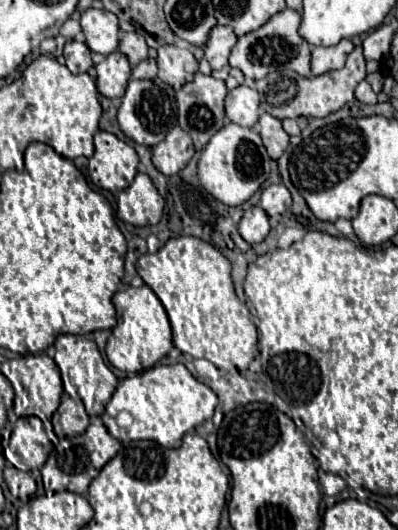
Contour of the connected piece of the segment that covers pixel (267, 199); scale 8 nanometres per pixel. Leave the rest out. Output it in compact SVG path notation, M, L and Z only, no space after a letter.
M273 184L267 186L261 192L261 208L269 214L269 216L279 216L283 214L287 208L291 206L291 194L283 184Z

